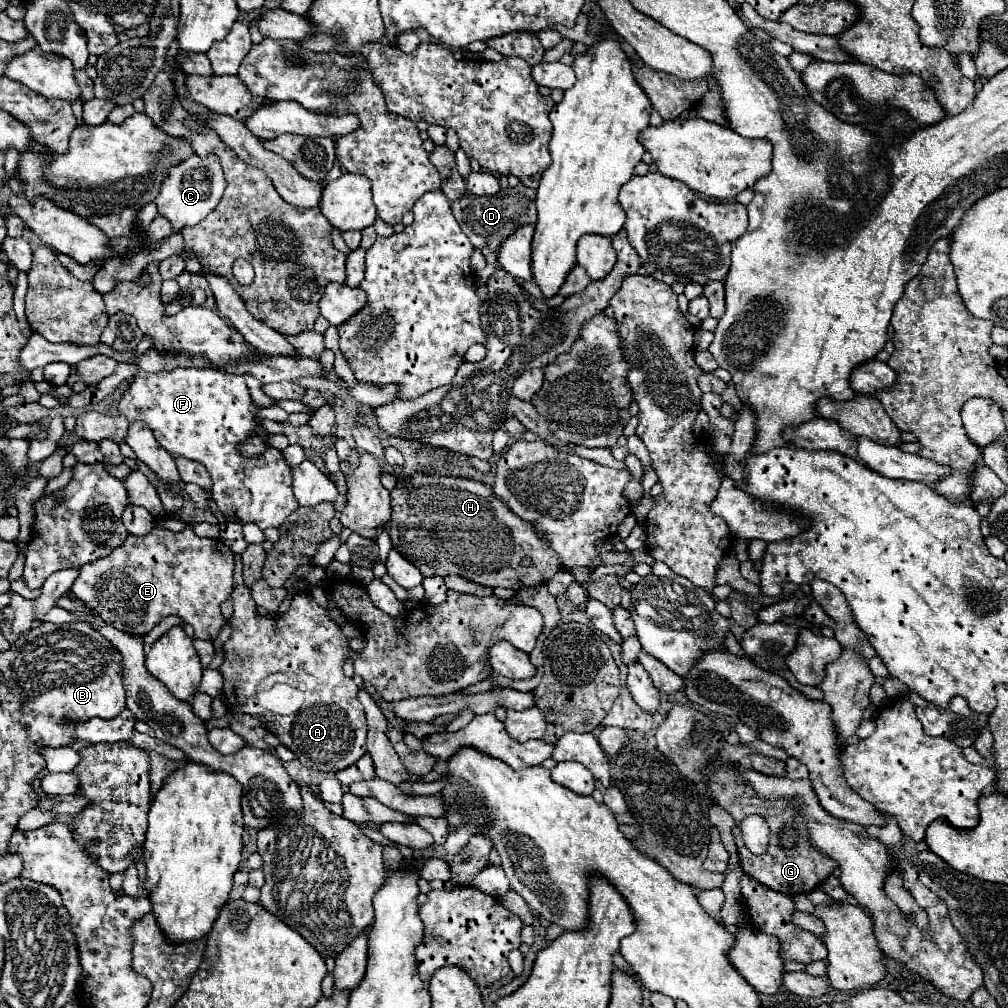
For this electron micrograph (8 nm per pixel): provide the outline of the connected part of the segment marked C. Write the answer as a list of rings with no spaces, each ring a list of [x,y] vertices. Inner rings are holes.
[[[192,154],[190,158],[182,160],[180,164],[168,170],[154,204],[158,206],[158,214],[170,220],[174,232],[182,232],[184,228],[196,226],[200,220],[204,220],[218,206],[224,190],[226,190],[226,180],[220,158],[216,154],[208,154],[204,158]]]

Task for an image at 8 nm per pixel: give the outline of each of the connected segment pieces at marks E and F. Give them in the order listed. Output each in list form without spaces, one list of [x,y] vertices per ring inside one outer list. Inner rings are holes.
[[[192,526],[178,532],[176,540],[168,540],[172,536],[172,532],[160,528],[144,538],[128,536],[112,554],[82,566],[72,594],[86,602],[104,622],[126,634],[144,636],[162,618],[180,616],[194,626],[196,638],[216,640],[226,624],[220,602],[232,594],[234,586],[234,552],[222,540],[198,538]]]
[[[176,368],[172,372],[160,372],[150,374],[140,370],[126,394],[122,396],[118,404],[120,414],[124,414],[130,422],[142,420],[146,426],[154,432],[158,444],[166,448],[172,456],[182,454],[186,458],[194,458],[196,462],[202,462],[206,470],[212,476],[212,498],[218,502],[218,508],[226,516],[228,522],[254,522],[262,530],[274,526],[278,528],[296,508],[298,500],[292,494],[292,468],[286,466],[282,452],[274,448],[266,448],[266,454],[262,458],[242,458],[238,456],[238,442],[246,440],[252,430],[258,430],[258,436],[266,438],[264,428],[256,424],[256,406],[250,398],[248,386],[242,376],[232,376],[214,368]]]

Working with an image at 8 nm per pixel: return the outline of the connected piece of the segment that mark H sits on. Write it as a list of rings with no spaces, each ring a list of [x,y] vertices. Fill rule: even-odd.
[[[414,472],[412,476],[398,480],[392,496],[392,518],[390,518],[390,540],[392,548],[398,550],[408,562],[412,562],[422,576],[446,576],[462,574],[462,578],[472,580],[488,588],[512,588],[518,586],[540,586],[546,584],[562,566],[554,558],[550,546],[538,538],[538,532],[530,528],[522,518],[508,510],[502,504],[490,486],[462,476],[446,476],[438,472]],[[528,558],[530,566],[522,566],[522,560]]]

